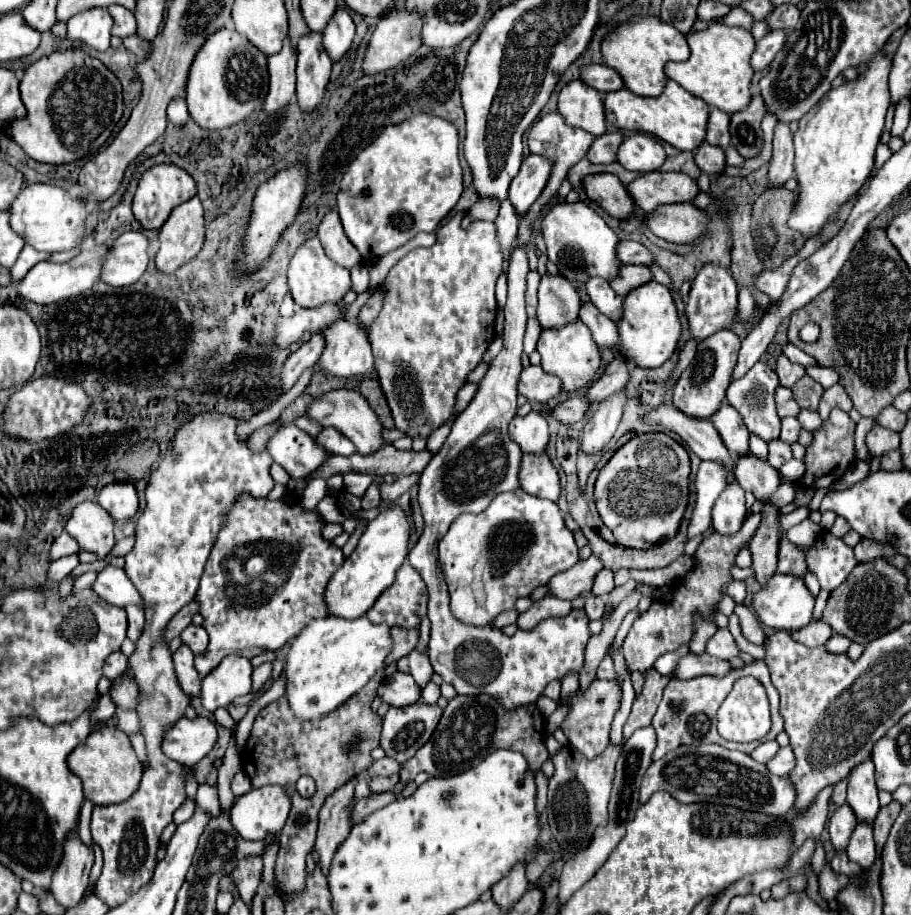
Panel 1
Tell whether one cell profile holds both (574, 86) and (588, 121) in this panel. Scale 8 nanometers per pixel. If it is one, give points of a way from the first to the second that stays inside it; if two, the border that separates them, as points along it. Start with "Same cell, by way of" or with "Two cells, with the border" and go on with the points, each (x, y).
Same cell, by way of (590, 104)

